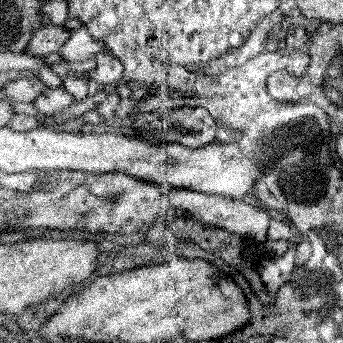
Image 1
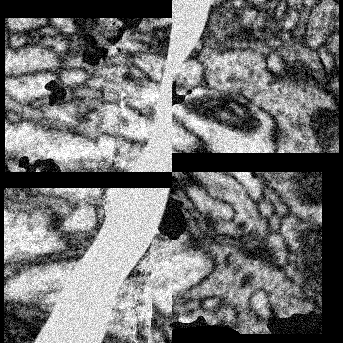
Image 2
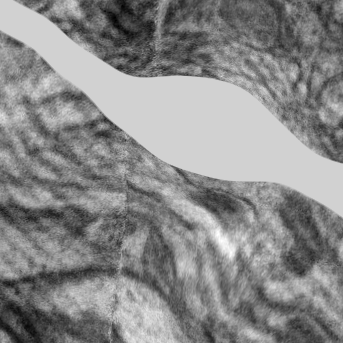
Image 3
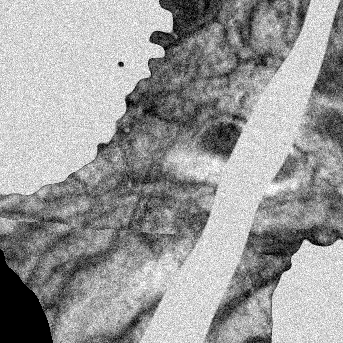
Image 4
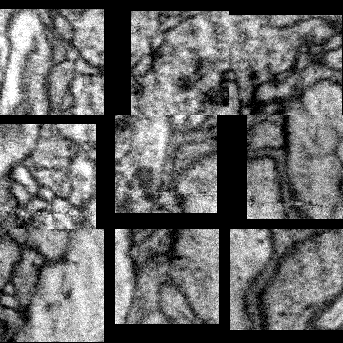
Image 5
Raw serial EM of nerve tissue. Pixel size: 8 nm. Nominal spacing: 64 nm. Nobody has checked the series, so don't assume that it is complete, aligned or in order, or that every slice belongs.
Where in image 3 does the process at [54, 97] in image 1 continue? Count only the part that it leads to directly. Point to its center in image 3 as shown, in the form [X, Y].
[57, 116]

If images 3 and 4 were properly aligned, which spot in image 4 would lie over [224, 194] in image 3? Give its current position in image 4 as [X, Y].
[214, 122]

